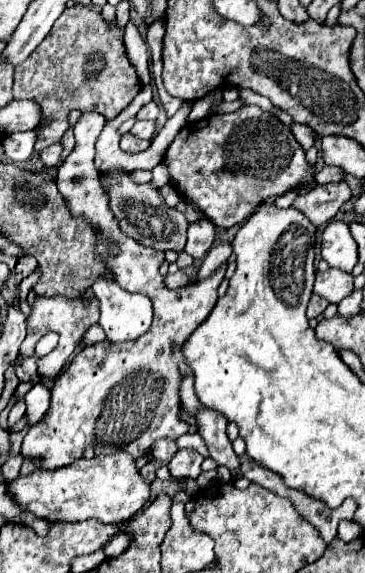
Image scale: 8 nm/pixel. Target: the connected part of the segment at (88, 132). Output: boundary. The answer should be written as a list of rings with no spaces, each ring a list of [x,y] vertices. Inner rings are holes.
[[[84,113],[74,127],[76,147],[66,157],[66,163],[58,169],[56,185],[62,193],[72,217],[82,217],[90,223],[96,235],[96,255],[110,269],[116,283],[130,291],[150,297],[154,305],[152,327],[136,341],[112,343],[102,341],[84,347],[70,367],[56,379],[50,399],[50,409],[44,419],[32,425],[22,443],[22,455],[42,457],[44,469],[56,469],[74,463],[84,457],[84,449],[94,445],[96,455],[110,455],[114,451],[126,451],[134,459],[144,457],[154,441],[178,439],[188,431],[188,423],[182,421],[180,385],[182,377],[192,369],[182,355],[182,345],[202,323],[204,313],[214,309],[216,291],[224,279],[226,263],[216,273],[200,283],[170,291],[164,285],[164,277],[158,267],[164,261],[164,253],[138,243],[122,233],[118,219],[110,211],[110,197],[98,183],[98,171],[94,167],[94,145],[106,125],[100,113]],[[72,177],[84,179],[80,185],[72,183]]]

